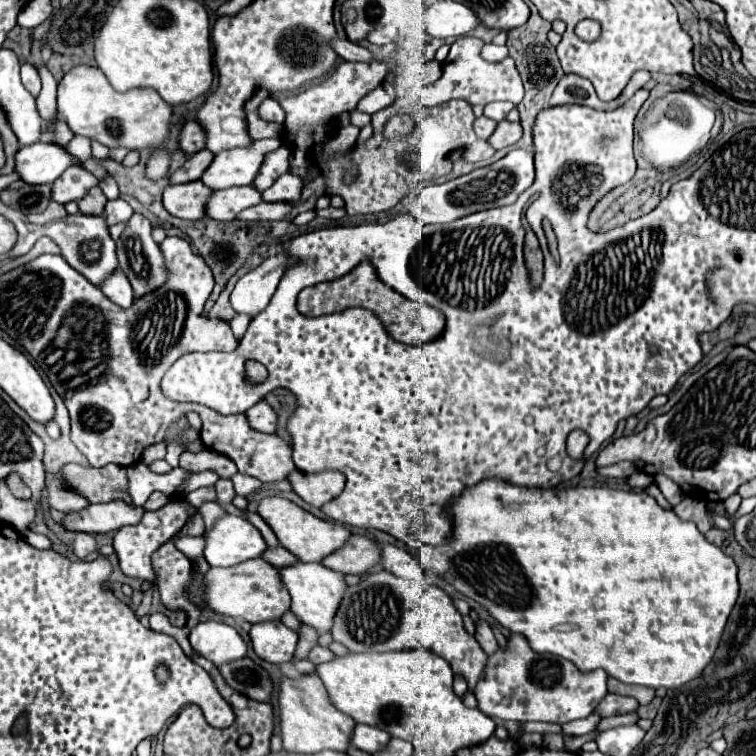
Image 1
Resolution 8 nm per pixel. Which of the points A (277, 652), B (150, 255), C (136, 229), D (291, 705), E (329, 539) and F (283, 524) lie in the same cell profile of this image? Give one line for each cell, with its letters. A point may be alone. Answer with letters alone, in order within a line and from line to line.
A
B C
D
E F

